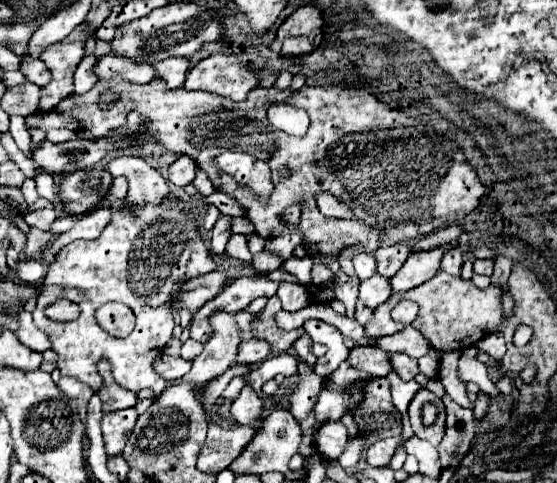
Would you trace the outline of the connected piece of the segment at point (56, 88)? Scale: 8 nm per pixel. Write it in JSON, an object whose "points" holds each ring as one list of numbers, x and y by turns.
{"points":[[82,22,62,42,56,42,42,50,40,60,52,72,52,82,48,82,42,88,42,96,40,96,40,104,38,104,40,110,50,112,52,108,56,108,60,104,60,100,68,98,74,92,72,76,74,76,78,62,84,56,84,42,90,32,94,32,94,28,88,28]]}

